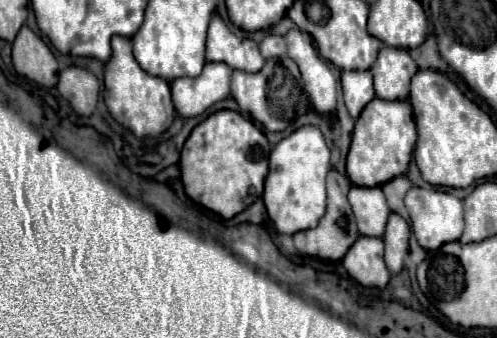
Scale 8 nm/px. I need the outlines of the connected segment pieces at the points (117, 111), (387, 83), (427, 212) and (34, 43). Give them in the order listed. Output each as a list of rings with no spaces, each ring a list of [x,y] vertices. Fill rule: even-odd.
[[[113,36],[111,46],[113,46],[113,56],[105,64],[105,104],[111,116],[123,128],[131,130],[137,138],[161,136],[173,124],[173,118],[175,118],[169,82],[141,70],[141,66],[133,58],[129,38]]]
[[[383,46],[377,62],[371,66],[375,78],[375,94],[383,100],[407,100],[409,98],[409,80],[417,72],[415,60],[409,56],[409,50]]]
[[[413,186],[405,194],[405,206],[407,206],[409,218],[411,218],[413,234],[425,250],[437,250],[447,242],[459,240],[459,236],[463,232],[463,202],[457,200],[453,194],[439,192],[433,188]]]
[[[23,26],[13,42],[13,66],[15,70],[47,88],[53,88],[59,80],[59,64],[47,44],[27,26]]]

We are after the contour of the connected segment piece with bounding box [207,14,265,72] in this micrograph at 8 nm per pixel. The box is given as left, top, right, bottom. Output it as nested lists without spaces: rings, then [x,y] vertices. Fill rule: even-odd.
[[[215,14],[207,32],[207,60],[229,64],[233,70],[259,72],[265,64],[259,46],[253,40],[235,36]]]

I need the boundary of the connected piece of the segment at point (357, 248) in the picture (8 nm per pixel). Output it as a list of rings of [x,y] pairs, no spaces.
[[[361,236],[343,258],[343,266],[353,280],[369,288],[385,288],[391,274],[383,262],[383,240]]]

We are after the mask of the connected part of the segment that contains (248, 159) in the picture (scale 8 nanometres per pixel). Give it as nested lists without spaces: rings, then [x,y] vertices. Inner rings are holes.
[[[219,110],[211,114],[193,128],[181,152],[179,170],[187,196],[223,218],[233,218],[263,194],[269,150],[263,132],[239,112]]]

